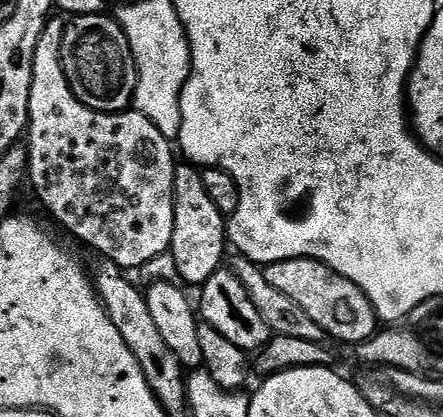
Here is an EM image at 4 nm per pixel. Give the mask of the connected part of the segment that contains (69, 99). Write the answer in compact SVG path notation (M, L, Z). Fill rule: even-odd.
M54 16L50 18L49 23L47 23L43 28L43 36L39 36L39 44L35 44L35 68L33 69L33 75L31 76L31 104L29 105L29 124L27 127L27 139L29 138L29 142L27 141L27 149L29 151L29 169L27 171L27 178L31 183L31 186L33 182L33 190L35 193L37 193L38 200L41 201L47 209L49 209L50 216L53 217L54 220L57 221L67 233L74 234L74 236L77 237L83 245L90 246L90 248L93 250L98 250L98 252L101 253L100 257L102 259L115 263L126 272L133 272L133 269L135 269L136 266L145 266L148 264L148 262L155 261L161 253L164 255L166 251L168 251L169 245L171 244L173 225L175 224L175 208L173 207L173 168L175 165L175 159L173 159L173 150L171 147L169 147L172 145L170 139L165 138L163 136L163 132L159 132L159 128L155 128L155 124L151 124L151 120L147 120L147 116L137 113L136 109L130 108L120 114L104 114L98 110L87 108L87 104L83 104L77 99L75 92L71 88L71 84L67 80L65 69L63 68L63 60L61 59L63 56L63 36L65 35L66 25L67 22L64 17Z

